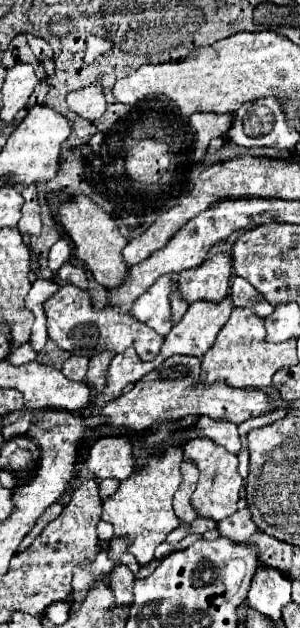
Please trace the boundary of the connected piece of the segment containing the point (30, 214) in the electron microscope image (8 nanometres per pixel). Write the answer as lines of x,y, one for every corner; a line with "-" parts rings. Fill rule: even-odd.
36,184
26,186
22,196
24,196
24,206
22,206
22,218
18,222
18,230
24,236
38,236
40,234
40,206
36,202

